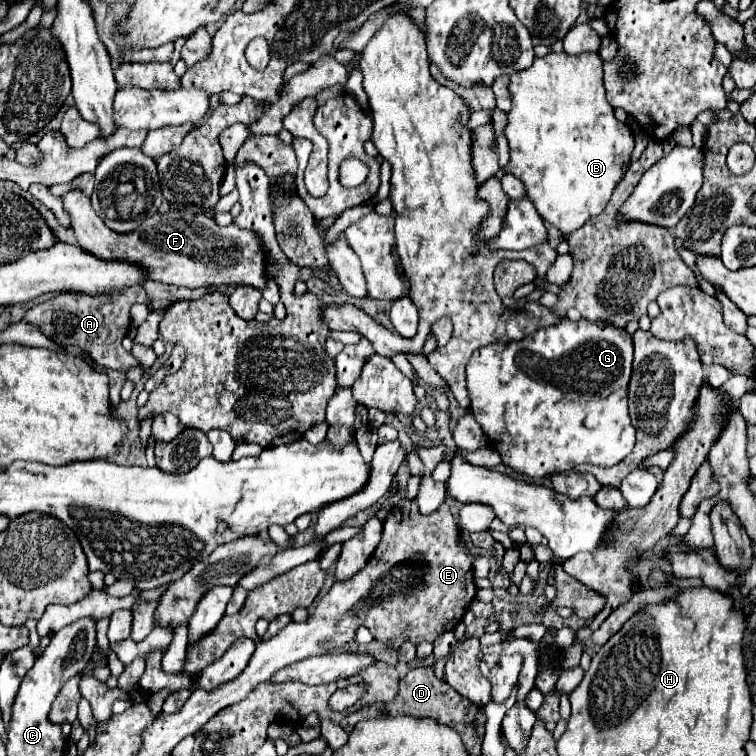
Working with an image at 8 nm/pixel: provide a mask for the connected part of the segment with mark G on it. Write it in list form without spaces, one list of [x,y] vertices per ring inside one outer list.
[[[565,317],[557,325],[551,325],[547,329],[537,329],[535,333],[531,333],[531,337],[523,337],[523,341],[491,343],[487,347],[477,349],[467,363],[467,389],[469,389],[469,399],[471,399],[471,409],[473,409],[475,421],[481,425],[483,433],[489,439],[489,445],[501,455],[503,465],[509,467],[513,475],[537,481],[537,479],[551,477],[555,473],[571,471],[575,465],[581,465],[581,463],[611,467],[611,465],[623,461],[635,445],[635,427],[631,425],[631,417],[629,417],[629,409],[627,409],[627,385],[631,379],[631,361],[633,361],[633,341],[625,329],[617,329],[617,327],[605,325],[605,323],[591,323],[585,319],[571,321]]]

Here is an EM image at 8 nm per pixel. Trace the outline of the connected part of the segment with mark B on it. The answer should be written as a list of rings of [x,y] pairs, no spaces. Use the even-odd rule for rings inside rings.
[[[551,52],[541,61],[535,57],[529,69],[513,73],[507,85],[511,93],[511,111],[507,113],[507,129],[503,133],[511,157],[503,171],[509,171],[523,181],[525,193],[535,203],[539,215],[561,233],[579,229],[587,219],[605,209],[615,183],[623,179],[623,173],[629,167],[633,151],[631,129],[615,119],[613,107],[607,103],[601,65],[603,61],[598,53],[567,55]]]

